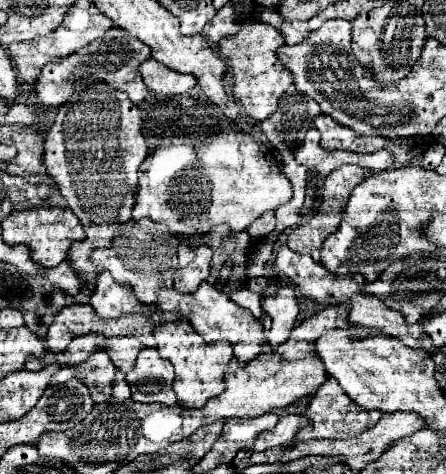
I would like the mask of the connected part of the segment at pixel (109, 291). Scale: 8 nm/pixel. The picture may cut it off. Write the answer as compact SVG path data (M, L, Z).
M103 271L97 277L97 287L95 287L89 303L95 309L95 313L103 319L115 319L115 317L121 317L123 313L151 315L157 309L153 305L145 305L145 303L137 301L137 297L131 293L131 289L115 283L111 279L111 275L103 273Z

